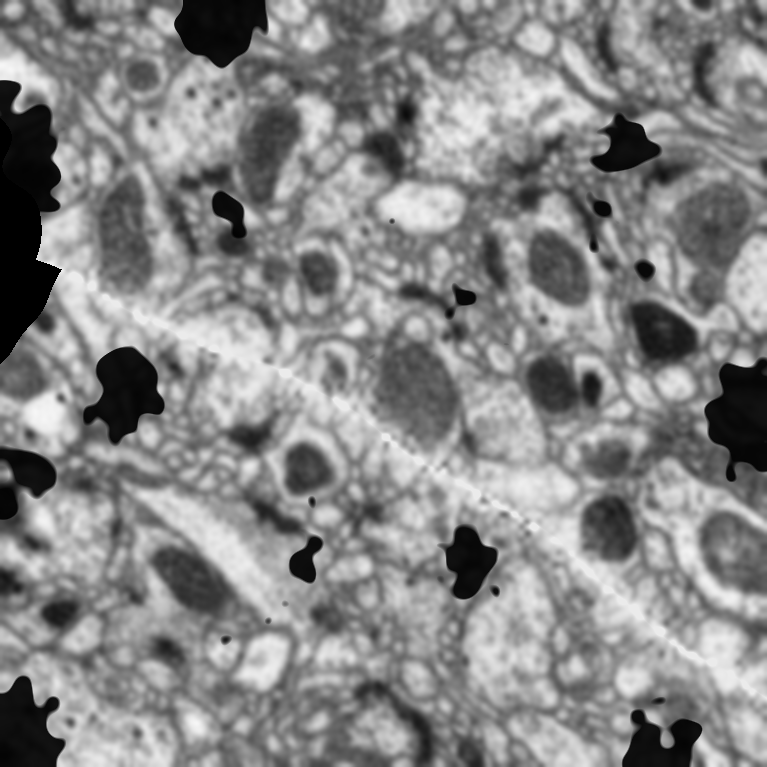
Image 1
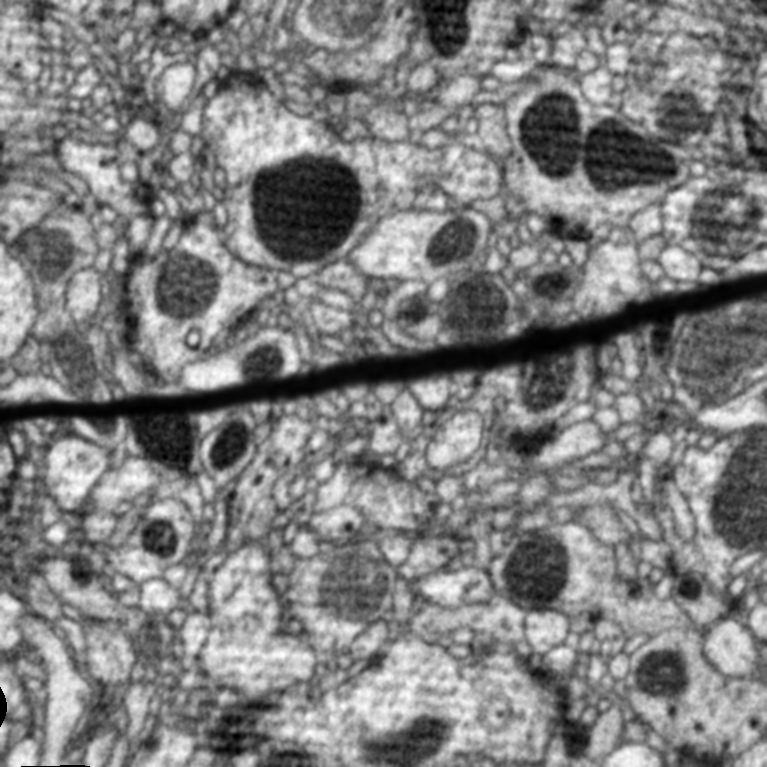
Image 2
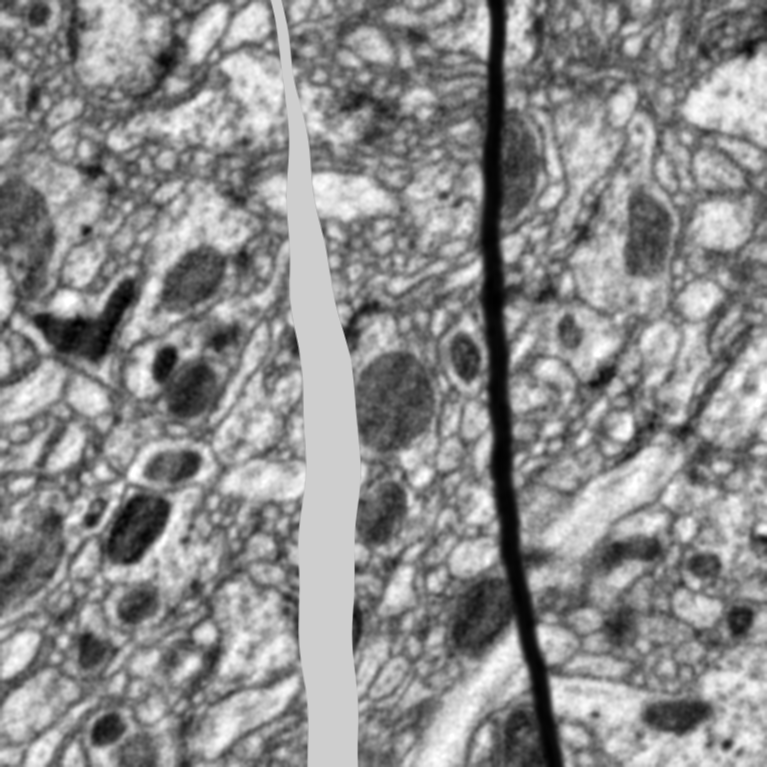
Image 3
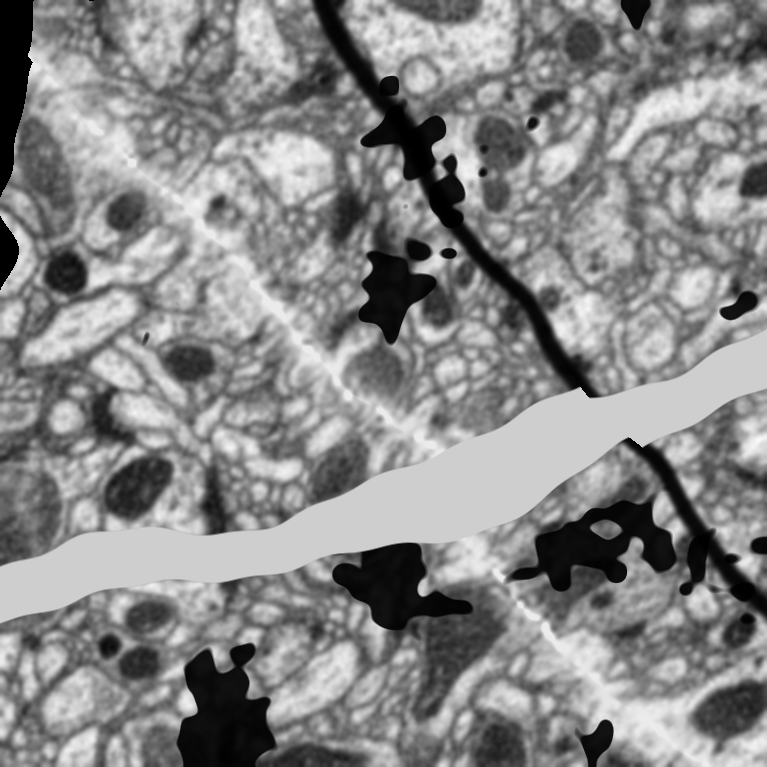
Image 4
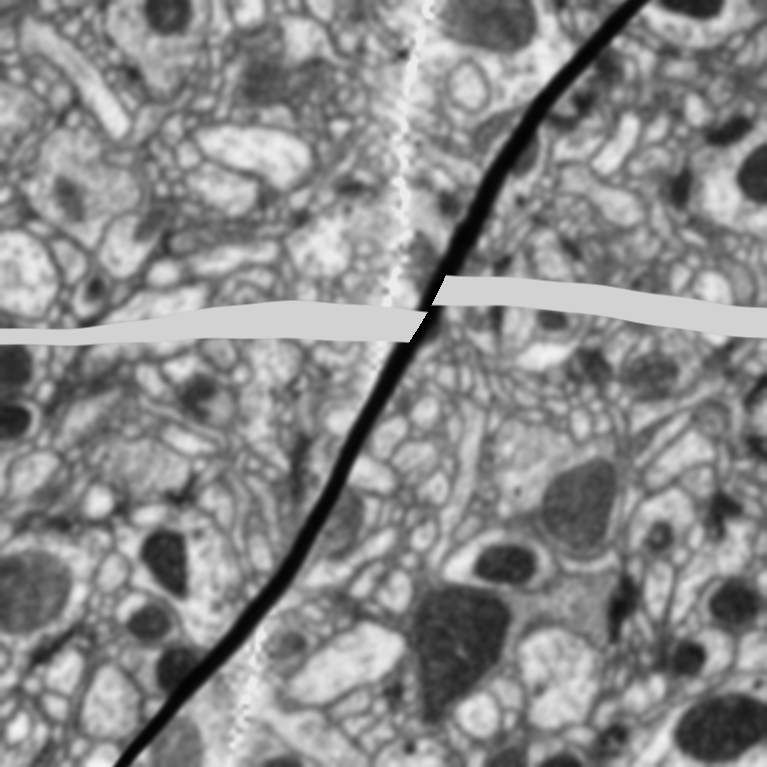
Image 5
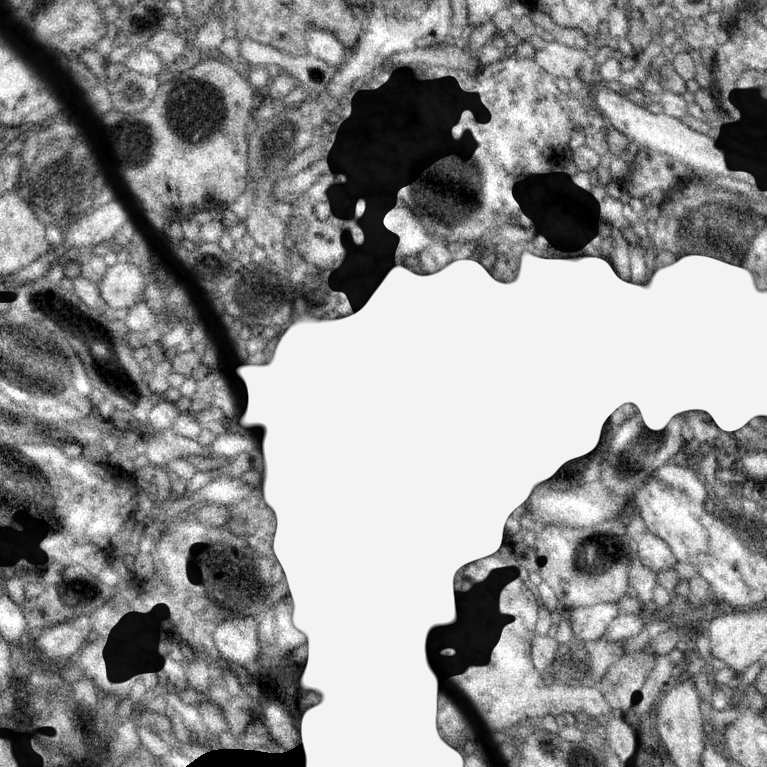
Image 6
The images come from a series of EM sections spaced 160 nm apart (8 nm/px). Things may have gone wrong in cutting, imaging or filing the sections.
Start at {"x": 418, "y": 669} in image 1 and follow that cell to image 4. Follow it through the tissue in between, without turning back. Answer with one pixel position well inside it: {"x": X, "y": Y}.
{"x": 364, "y": 692}

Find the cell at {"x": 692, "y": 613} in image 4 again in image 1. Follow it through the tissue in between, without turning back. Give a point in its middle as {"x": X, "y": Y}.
{"x": 86, "y": 639}

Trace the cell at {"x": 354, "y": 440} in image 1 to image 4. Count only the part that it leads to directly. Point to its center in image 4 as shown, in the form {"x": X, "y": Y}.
{"x": 449, "y": 369}

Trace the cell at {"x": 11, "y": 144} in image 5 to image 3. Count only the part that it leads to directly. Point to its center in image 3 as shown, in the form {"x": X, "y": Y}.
{"x": 1, "y": 92}

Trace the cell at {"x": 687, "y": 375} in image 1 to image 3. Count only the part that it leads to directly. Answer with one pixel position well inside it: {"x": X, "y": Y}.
{"x": 88, "y": 397}

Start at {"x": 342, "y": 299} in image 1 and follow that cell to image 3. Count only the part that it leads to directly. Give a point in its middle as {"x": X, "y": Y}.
{"x": 472, "y": 182}

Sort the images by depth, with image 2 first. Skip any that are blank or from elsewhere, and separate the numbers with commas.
2, 6, 1, 3, 4, 5

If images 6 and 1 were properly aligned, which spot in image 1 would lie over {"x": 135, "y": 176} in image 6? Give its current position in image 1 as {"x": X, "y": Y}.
{"x": 152, "y": 154}

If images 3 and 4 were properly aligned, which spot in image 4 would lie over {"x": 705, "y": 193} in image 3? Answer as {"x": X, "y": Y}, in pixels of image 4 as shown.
{"x": 688, "y": 182}

